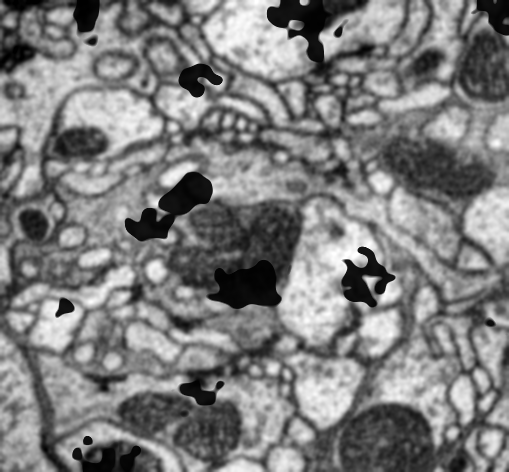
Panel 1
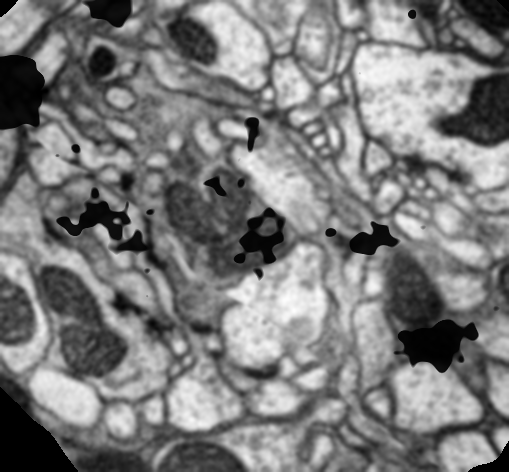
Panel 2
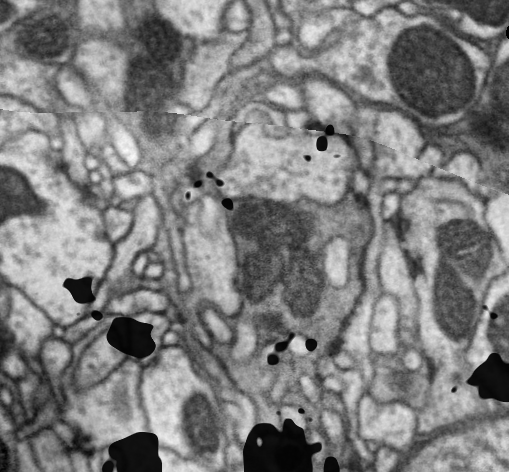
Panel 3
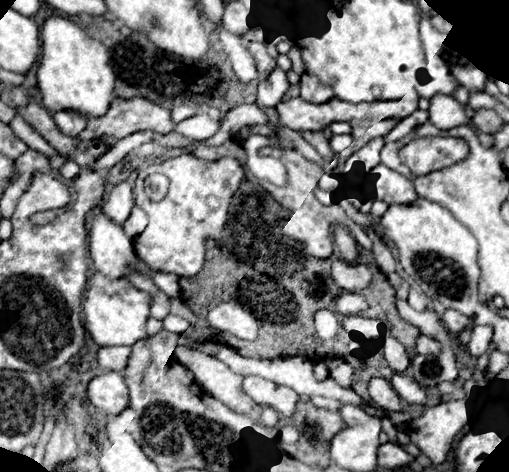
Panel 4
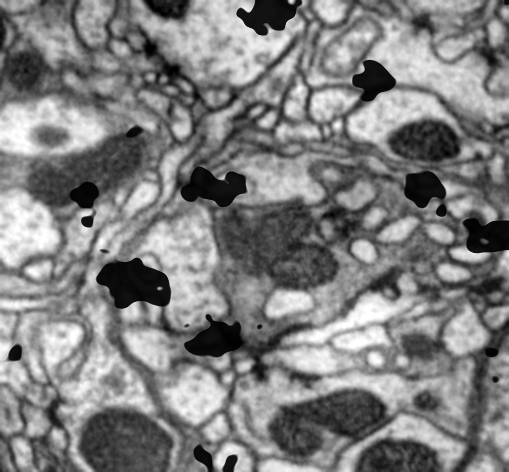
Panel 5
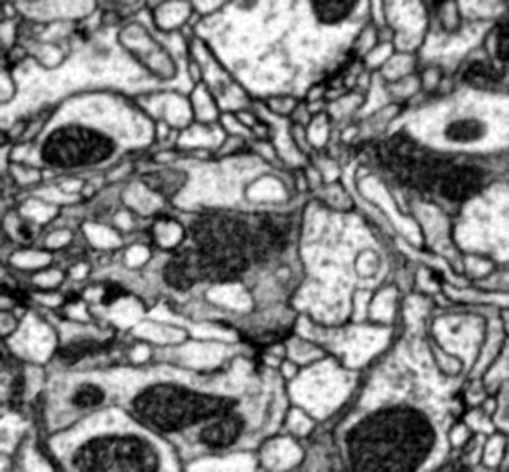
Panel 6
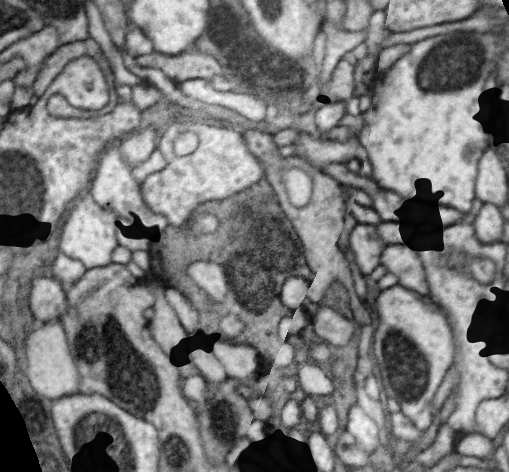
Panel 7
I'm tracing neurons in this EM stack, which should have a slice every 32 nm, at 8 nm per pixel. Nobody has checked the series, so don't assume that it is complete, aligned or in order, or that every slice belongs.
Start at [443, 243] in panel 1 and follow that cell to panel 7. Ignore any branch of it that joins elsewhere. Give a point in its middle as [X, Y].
[182, 67]

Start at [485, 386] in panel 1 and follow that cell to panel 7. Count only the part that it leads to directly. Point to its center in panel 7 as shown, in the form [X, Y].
[20, 100]

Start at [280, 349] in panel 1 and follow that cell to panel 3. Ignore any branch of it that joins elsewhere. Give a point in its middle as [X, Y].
[360, 183]

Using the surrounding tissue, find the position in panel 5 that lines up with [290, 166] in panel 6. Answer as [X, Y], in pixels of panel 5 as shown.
[210, 160]

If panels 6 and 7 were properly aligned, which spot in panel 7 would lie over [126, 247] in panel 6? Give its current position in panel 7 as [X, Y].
[294, 361]

